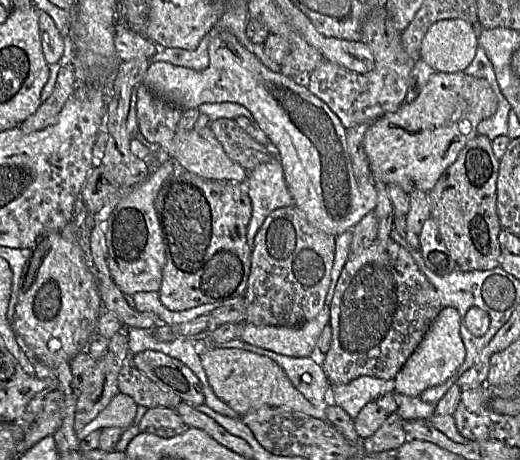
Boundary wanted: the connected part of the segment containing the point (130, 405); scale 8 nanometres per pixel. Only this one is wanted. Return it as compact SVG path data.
M118 393L98 416L77 433L77 438L83 441L97 429L110 427L129 428L136 417L138 405L134 399L123 393Z

